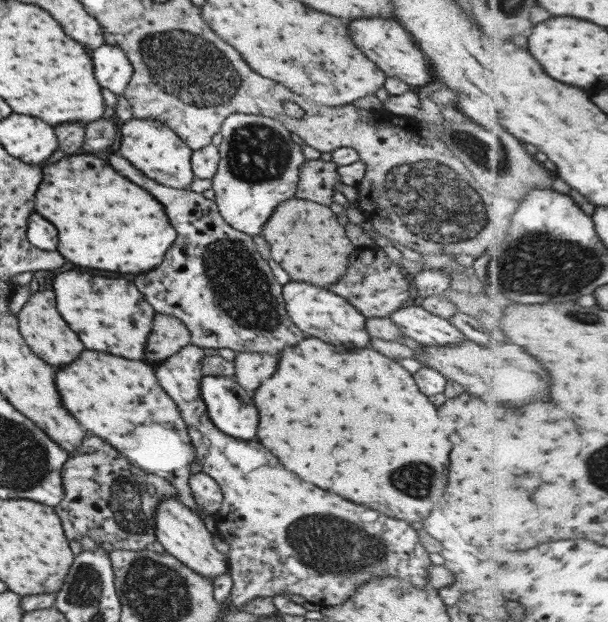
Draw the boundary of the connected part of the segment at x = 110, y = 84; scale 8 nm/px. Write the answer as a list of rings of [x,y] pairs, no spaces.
[[[105,42],[92,49],[92,62],[100,87],[122,95],[133,75],[133,66],[126,53],[120,47]]]

